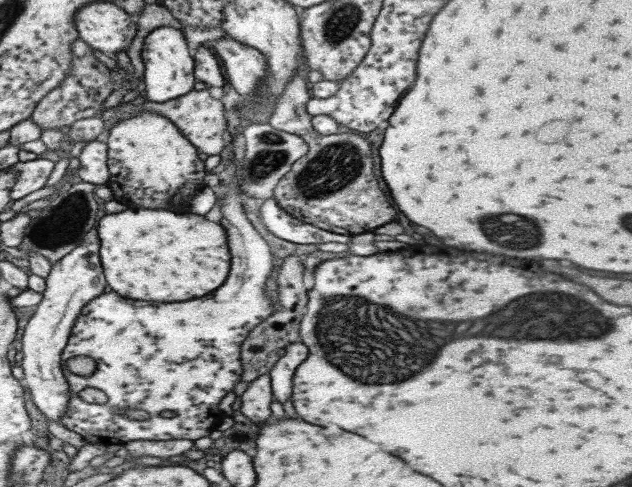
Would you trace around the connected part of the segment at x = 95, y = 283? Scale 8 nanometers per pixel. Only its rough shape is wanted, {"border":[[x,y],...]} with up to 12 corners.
{"border":[[93,227],[46,278],[21,339],[22,383],[57,423],[69,405],[61,353],[107,287]]}

